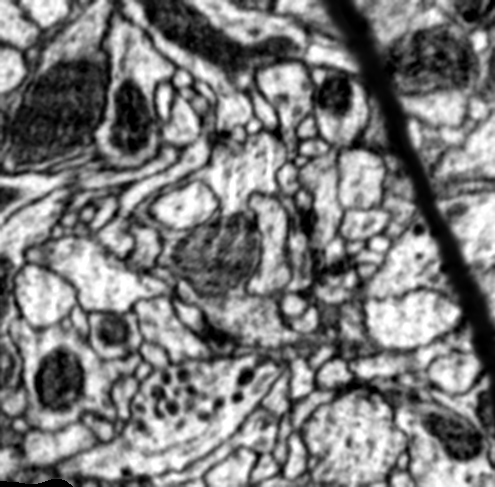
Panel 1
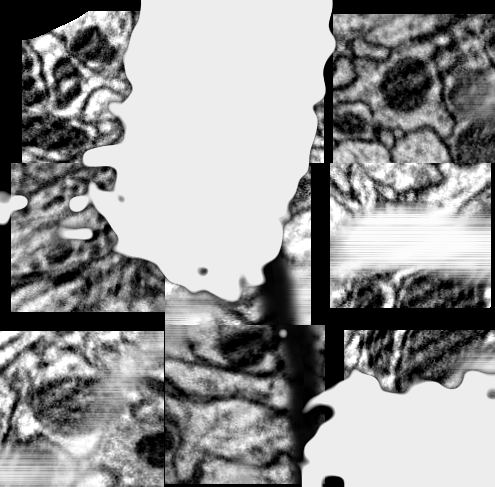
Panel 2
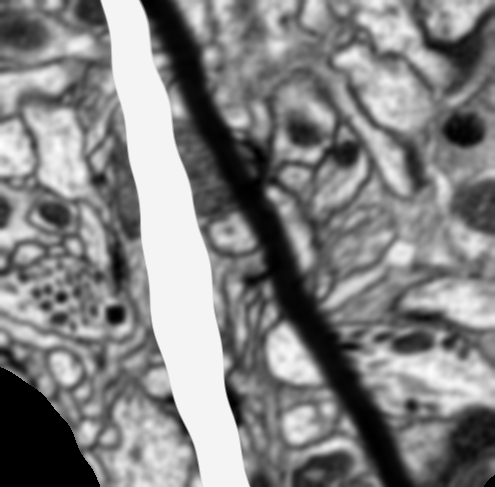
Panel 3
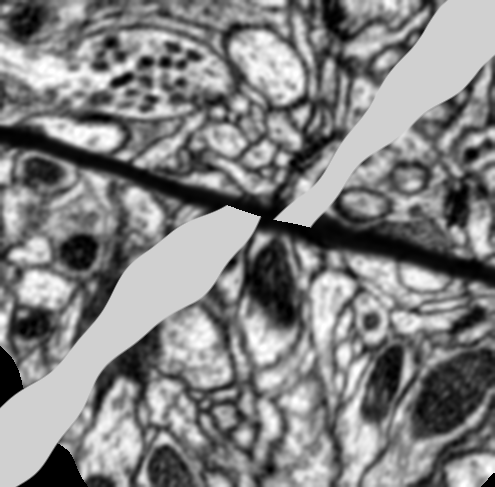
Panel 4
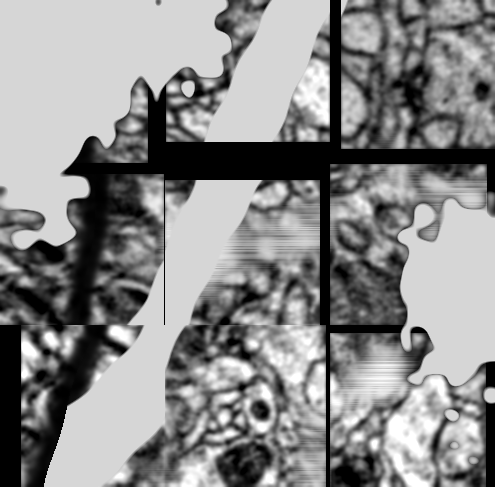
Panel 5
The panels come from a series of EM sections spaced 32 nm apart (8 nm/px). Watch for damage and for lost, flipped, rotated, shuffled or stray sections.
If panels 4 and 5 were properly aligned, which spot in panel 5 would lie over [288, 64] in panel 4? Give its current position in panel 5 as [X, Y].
[350, 100]

